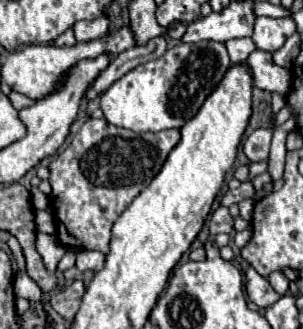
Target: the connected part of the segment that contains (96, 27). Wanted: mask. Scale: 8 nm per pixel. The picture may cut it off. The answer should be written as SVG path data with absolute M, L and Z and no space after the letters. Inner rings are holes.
M100 16L100 20L76 22L72 28L76 34L76 42L90 42L90 40L102 38L106 34L108 26L110 26L110 20L106 16Z

